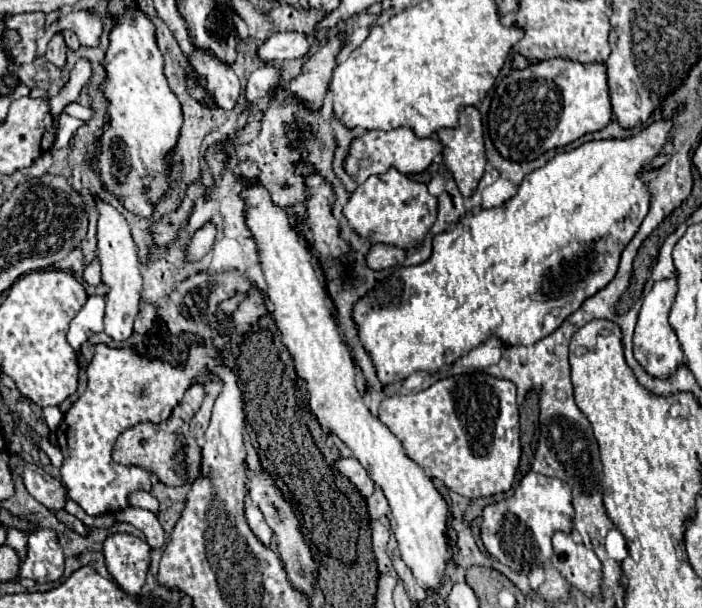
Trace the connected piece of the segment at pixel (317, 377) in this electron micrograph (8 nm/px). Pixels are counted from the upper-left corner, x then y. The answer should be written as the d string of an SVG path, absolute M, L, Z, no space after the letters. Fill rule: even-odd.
M252 160L238 162L234 168L242 184L242 198L246 200L246 226L256 240L260 266L266 278L266 292L274 304L274 322L282 332L282 342L294 358L296 374L306 382L310 410L326 432L336 434L366 468L370 480L384 490L392 510L392 532L400 544L400 554L406 566L414 572L418 584L434 590L444 576L450 562L450 546L446 542L448 506L424 474L420 464L414 464L402 442L370 414L356 384L356 368L350 350L340 338L334 324L334 310L328 304L326 284L318 280L312 270L312 252L304 238L296 232L290 216L272 198L268 188L258 184L260 168Z

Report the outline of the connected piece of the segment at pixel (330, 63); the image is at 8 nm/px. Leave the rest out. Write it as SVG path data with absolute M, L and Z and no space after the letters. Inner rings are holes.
M342 36L330 38L326 46L318 48L314 54L310 54L302 68L302 74L288 84L288 88L296 96L300 96L308 106L320 108L324 102L324 94L328 90L328 80L332 76L332 70L336 66L336 58L340 52L340 40L342 40Z

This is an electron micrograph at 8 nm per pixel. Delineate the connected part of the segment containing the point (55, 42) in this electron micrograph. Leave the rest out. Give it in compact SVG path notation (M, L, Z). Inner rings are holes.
M62 32L56 34L50 44L48 44L48 50L46 50L46 60L52 62L56 68L64 68L66 66L66 44L64 44L64 38L62 38Z

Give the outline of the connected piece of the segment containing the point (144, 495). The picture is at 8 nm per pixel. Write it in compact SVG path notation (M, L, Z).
M134 492L134 494L130 494L130 502L138 504L140 508L150 510L150 512L154 512L154 514L160 512L160 504L158 504L158 500L156 500L152 494L148 494L148 492Z

